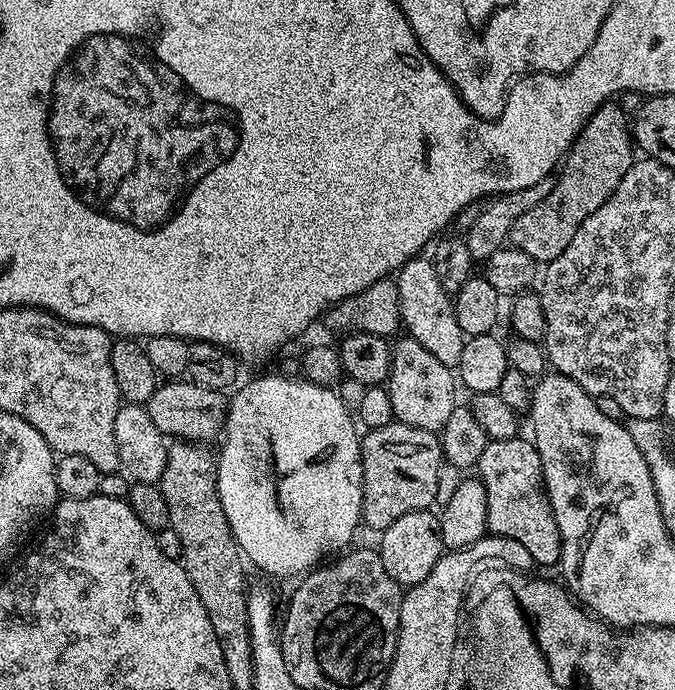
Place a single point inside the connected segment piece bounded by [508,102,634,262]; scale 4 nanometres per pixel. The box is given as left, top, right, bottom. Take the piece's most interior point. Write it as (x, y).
(602, 152)

